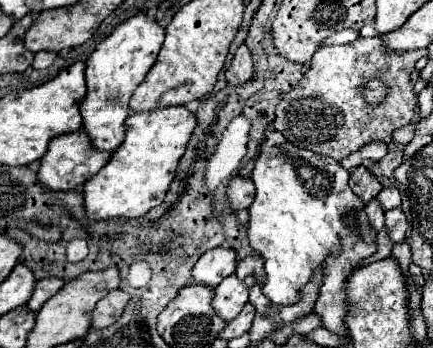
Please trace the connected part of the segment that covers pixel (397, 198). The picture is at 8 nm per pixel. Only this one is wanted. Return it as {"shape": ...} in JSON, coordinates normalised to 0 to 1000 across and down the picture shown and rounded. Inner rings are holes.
{"shape":[[[885,537],[885,549],[871,560],[871,572],[880,578],[885,601],[908,601],[926,589],[926,549],[917,537]]]}

